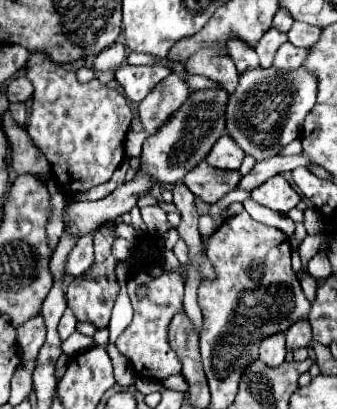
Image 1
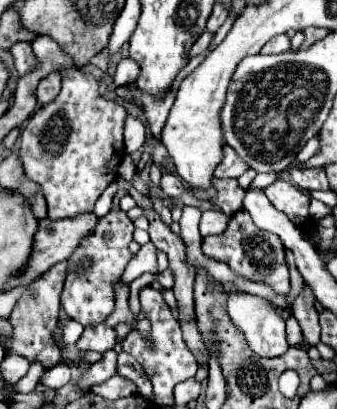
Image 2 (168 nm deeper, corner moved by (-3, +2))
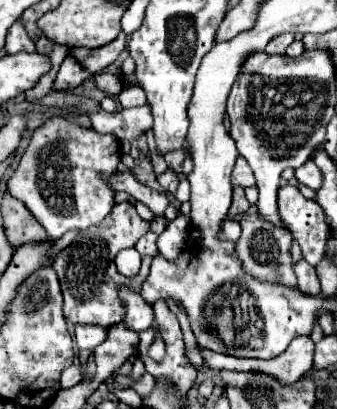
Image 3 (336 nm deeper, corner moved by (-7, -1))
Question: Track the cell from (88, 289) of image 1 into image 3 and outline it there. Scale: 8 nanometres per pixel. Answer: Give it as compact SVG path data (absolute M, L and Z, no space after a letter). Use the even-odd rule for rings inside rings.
M122 202L112 208L108 218L104 218L104 222L100 222L100 226L82 230L68 248L64 248L62 252L56 254L52 268L56 270L58 280L60 280L62 296L64 296L64 316L70 322L94 324L94 326L108 328L122 320L124 308L116 294L116 288L118 288L118 284L126 284L138 292L140 284L148 276L152 260L144 258L140 272L134 278L126 278L118 272L114 258L120 250L132 248L138 242L138 238L148 232L148 228L150 228L150 224L138 216L136 208L128 202Z

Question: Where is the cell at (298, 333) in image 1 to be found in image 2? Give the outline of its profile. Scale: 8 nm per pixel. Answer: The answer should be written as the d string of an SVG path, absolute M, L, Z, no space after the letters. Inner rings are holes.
M304 285L302 293L292 303L292 313L298 319L304 333L304 341L308 345L316 345L320 341L320 323L318 323L318 311L314 303L316 297L308 285Z

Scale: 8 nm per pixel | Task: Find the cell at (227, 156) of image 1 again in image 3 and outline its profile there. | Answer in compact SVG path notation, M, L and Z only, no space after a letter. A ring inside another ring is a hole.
M240 156L234 164L234 170L232 170L232 184L234 186L252 186L254 184L254 176L252 176L252 170L248 166L248 162Z

